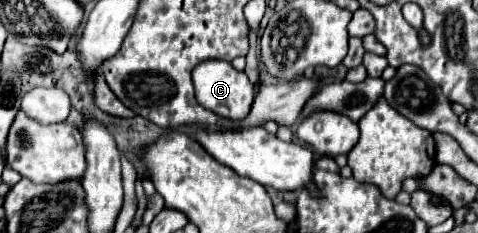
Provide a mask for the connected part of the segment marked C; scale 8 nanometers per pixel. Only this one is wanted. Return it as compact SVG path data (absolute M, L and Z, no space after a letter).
M202 61L194 71L192 71L192 81L196 89L196 99L202 107L208 111L214 111L220 117L226 119L244 119L250 111L250 105L254 101L254 85L248 81L244 71L236 71L228 61Z

